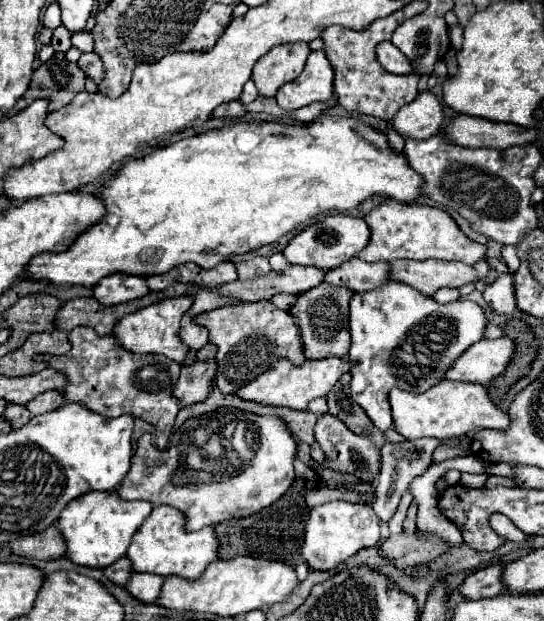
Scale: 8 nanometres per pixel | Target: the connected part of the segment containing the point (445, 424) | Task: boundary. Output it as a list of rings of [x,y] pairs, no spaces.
[[[441,380],[439,384],[435,384],[423,394],[411,394],[411,392],[393,388],[389,392],[389,404],[391,404],[395,430],[407,440],[415,440],[423,436],[441,440],[441,438],[465,436],[467,432],[473,432],[473,430],[483,430],[483,428],[505,430],[509,426],[507,412],[499,410],[489,400],[487,388],[479,384],[469,384],[469,382]]]

